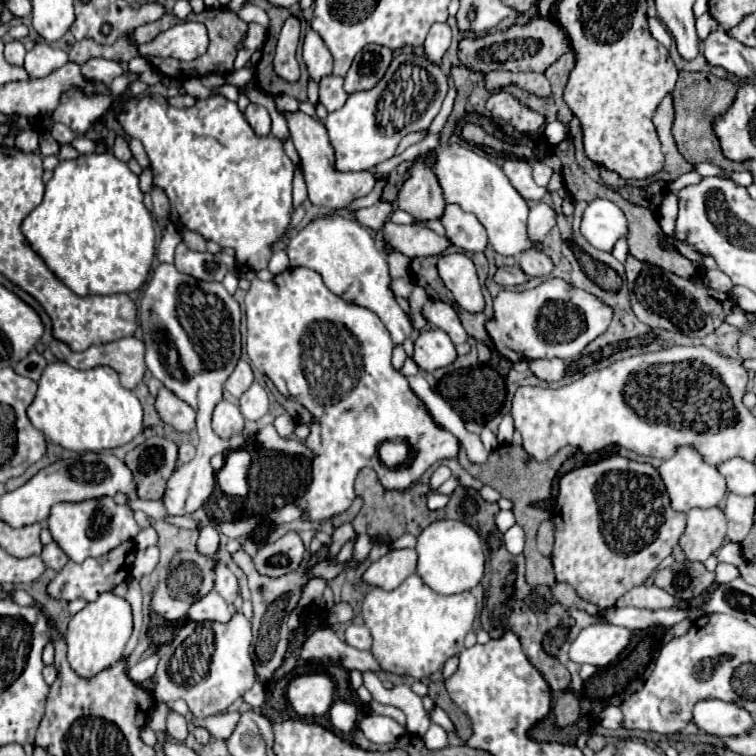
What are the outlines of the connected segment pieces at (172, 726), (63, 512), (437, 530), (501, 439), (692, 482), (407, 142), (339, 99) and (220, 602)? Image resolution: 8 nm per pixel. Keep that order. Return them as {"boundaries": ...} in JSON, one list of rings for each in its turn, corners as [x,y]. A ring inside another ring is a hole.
{"boundaries":[[[[170,711],[168,719],[166,719],[166,733],[176,741],[184,741],[188,737],[188,725],[186,725],[184,717]]],[[[100,497],[82,503],[58,503],[52,507],[52,513],[48,517],[48,527],[54,541],[76,563],[82,563],[86,557],[106,555],[122,541],[134,539],[140,531],[138,523],[132,517],[132,509],[128,505],[116,505],[112,497]]],[[[444,519],[428,525],[418,537],[416,553],[418,553],[416,573],[436,593],[452,595],[452,593],[470,591],[480,583],[484,575],[484,553],[480,537],[470,525],[464,525],[462,521]]],[[[506,415],[498,427],[498,443],[500,445],[510,445],[512,443],[512,435],[514,435],[514,425],[512,425],[512,417]]],[[[678,447],[676,455],[666,459],[666,461],[662,461],[658,471],[660,471],[660,477],[662,477],[664,485],[666,485],[666,489],[668,489],[668,495],[670,495],[674,511],[688,513],[690,509],[696,509],[696,507],[698,509],[712,509],[712,507],[716,507],[722,501],[722,497],[728,491],[726,481],[718,473],[718,469],[708,465],[708,463],[704,463],[702,457],[692,447]]],[[[426,130],[419,131],[419,132],[412,132],[406,135],[400,142],[398,148],[396,149],[395,154],[401,154],[404,152],[408,147],[414,145],[426,137]]],[[[324,77],[320,81],[320,103],[332,113],[336,109],[340,109],[344,103],[346,103],[348,95],[346,91],[342,89],[342,79],[340,77]]],[[[210,591],[206,597],[202,597],[200,601],[196,601],[190,611],[188,617],[194,621],[230,621],[234,613],[234,607],[230,607],[216,591]]]]}

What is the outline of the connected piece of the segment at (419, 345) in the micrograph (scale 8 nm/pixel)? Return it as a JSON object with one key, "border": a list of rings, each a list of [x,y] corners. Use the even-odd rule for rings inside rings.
{"border":[[[430,329],[430,331],[422,331],[420,337],[414,341],[412,359],[422,371],[432,373],[438,367],[446,367],[454,363],[456,349],[444,331]]]}

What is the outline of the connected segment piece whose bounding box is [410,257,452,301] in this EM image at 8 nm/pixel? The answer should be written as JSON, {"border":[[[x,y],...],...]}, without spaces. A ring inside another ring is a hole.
{"border":[[[416,257],[412,259],[410,267],[412,267],[412,279],[416,285],[424,287],[432,299],[438,299],[438,301],[444,301],[444,295],[452,295],[440,275],[438,275],[438,269],[436,269],[436,263],[438,263],[438,257]]]}

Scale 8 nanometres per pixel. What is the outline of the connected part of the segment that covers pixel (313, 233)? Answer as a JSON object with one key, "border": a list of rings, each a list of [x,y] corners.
{"border":[[[340,215],[320,217],[306,225],[302,231],[294,233],[294,237],[290,237],[286,253],[290,259],[290,267],[316,269],[332,293],[336,293],[350,305],[360,305],[374,311],[386,325],[395,345],[401,345],[406,337],[410,337],[412,325],[390,289],[392,277],[388,273],[386,255],[376,251],[374,239],[360,223]]]}

